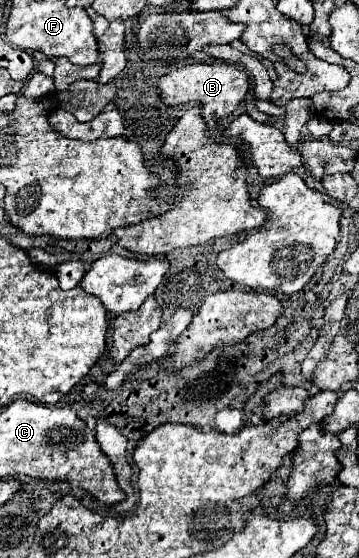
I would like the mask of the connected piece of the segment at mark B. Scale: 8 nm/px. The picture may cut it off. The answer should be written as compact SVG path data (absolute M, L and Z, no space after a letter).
M218 61L218 63L184 65L176 71L170 71L164 77L160 77L156 87L158 87L158 95L166 107L198 103L202 107L204 121L218 121L218 119L230 115L238 107L238 103L248 93L248 83L250 83L248 73L242 71L238 65Z

